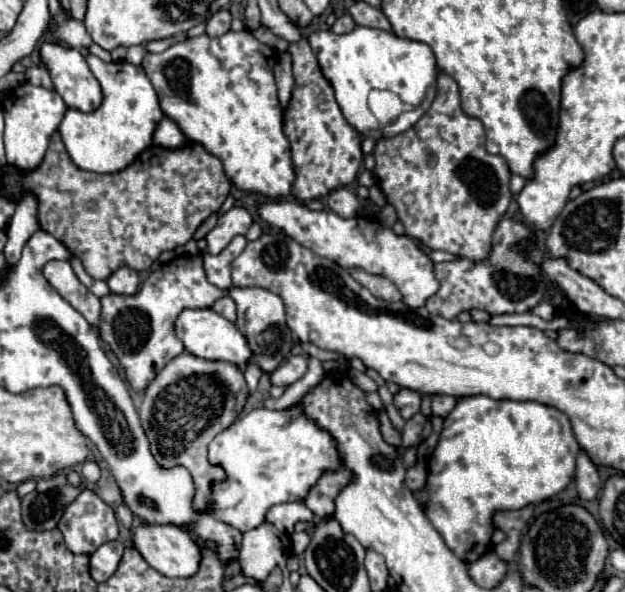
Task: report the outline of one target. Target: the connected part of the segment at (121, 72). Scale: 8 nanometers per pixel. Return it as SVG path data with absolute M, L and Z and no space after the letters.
M92 54L86 56L86 62L102 86L102 106L92 114L78 114L76 110L68 110L58 130L70 160L78 168L98 174L120 172L152 144L152 134L164 112L158 104L158 94L142 66L134 66L130 62L106 64Z

